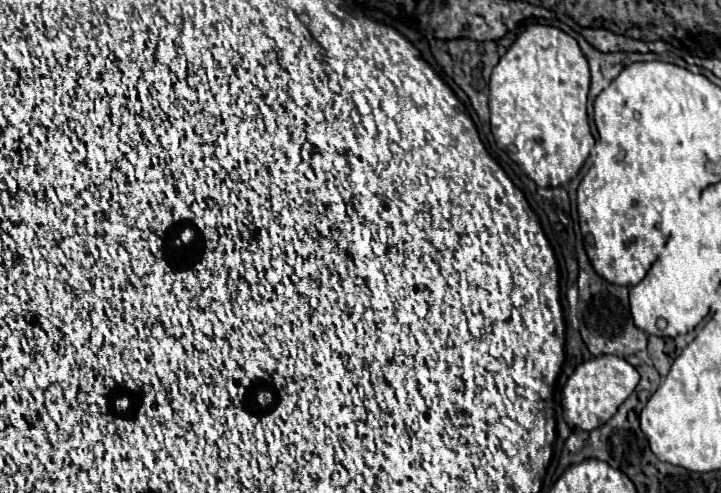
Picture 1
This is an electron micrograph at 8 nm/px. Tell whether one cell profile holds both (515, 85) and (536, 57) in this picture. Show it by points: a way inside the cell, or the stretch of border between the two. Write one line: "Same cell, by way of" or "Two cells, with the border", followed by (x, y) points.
Same cell, by way of (530, 74)

